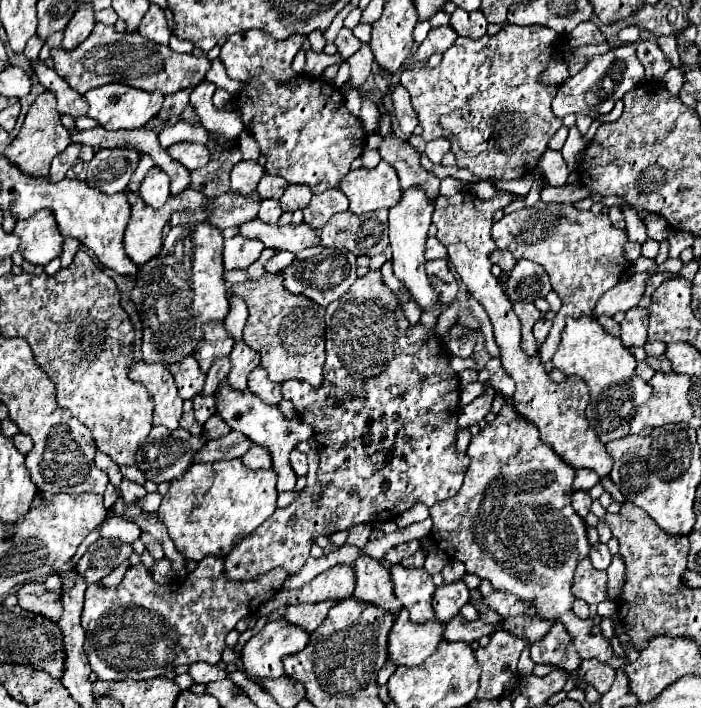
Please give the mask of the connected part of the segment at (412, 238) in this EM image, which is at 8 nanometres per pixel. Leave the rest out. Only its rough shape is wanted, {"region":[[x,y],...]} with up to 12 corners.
{"region":[[420,186],[390,208],[394,274],[422,310],[440,308],[424,272],[434,200]]}

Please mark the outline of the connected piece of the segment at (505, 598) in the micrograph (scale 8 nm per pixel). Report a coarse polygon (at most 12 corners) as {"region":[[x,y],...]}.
{"region":[[482,580],[480,592],[488,606],[504,618],[524,614],[530,602],[492,588]]}

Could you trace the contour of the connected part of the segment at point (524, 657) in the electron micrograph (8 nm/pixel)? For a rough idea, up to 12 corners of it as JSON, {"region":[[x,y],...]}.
{"region":[[528,646],[518,660],[518,674],[532,674],[535,664],[530,658]]}

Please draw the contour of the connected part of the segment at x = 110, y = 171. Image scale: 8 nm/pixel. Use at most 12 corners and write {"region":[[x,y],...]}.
{"region":[[100,150],[88,164],[88,186],[122,192],[140,162],[138,152]]}

